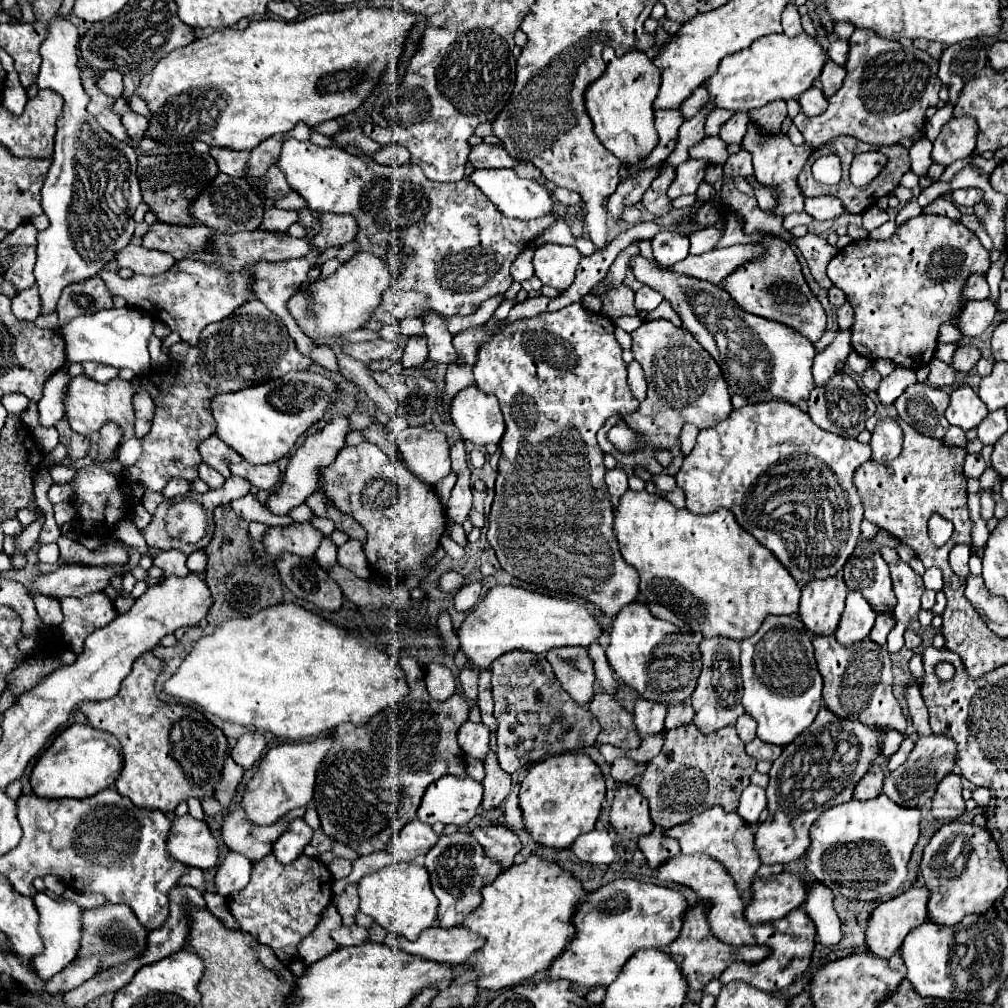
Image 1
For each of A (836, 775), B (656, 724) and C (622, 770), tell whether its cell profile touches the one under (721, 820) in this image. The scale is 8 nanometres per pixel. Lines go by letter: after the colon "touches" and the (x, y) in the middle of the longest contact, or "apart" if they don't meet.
A: touches (754, 846)
B: apart
C: apart

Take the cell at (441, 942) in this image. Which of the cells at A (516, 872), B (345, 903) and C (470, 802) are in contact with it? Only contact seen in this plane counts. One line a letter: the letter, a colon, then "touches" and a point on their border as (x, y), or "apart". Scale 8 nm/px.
A: touches (478, 936)
B: apart
C: apart

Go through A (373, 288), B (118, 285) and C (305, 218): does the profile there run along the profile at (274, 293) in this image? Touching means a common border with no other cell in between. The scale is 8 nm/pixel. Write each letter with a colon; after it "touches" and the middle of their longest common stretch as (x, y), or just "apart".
A: touches (294, 317)
B: touches (250, 283)
C: apart

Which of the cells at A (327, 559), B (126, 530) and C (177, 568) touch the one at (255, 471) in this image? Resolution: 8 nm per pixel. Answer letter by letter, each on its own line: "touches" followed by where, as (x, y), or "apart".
A: apart
B: apart
C: apart

